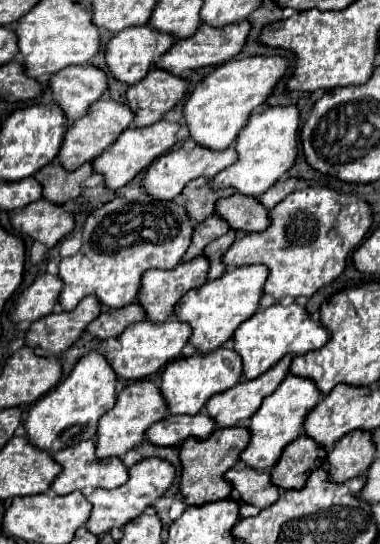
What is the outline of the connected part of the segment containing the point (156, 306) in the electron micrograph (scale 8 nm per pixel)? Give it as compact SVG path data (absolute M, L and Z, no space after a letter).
M198 256L196 260L178 264L174 270L150 270L150 272L146 272L142 276L142 290L140 290L138 300L144 306L148 320L156 322L156 324L166 322L174 314L174 308L180 302L180 298L188 290L198 288L198 286L202 286L208 280L208 268L210 268L208 258L206 256Z

